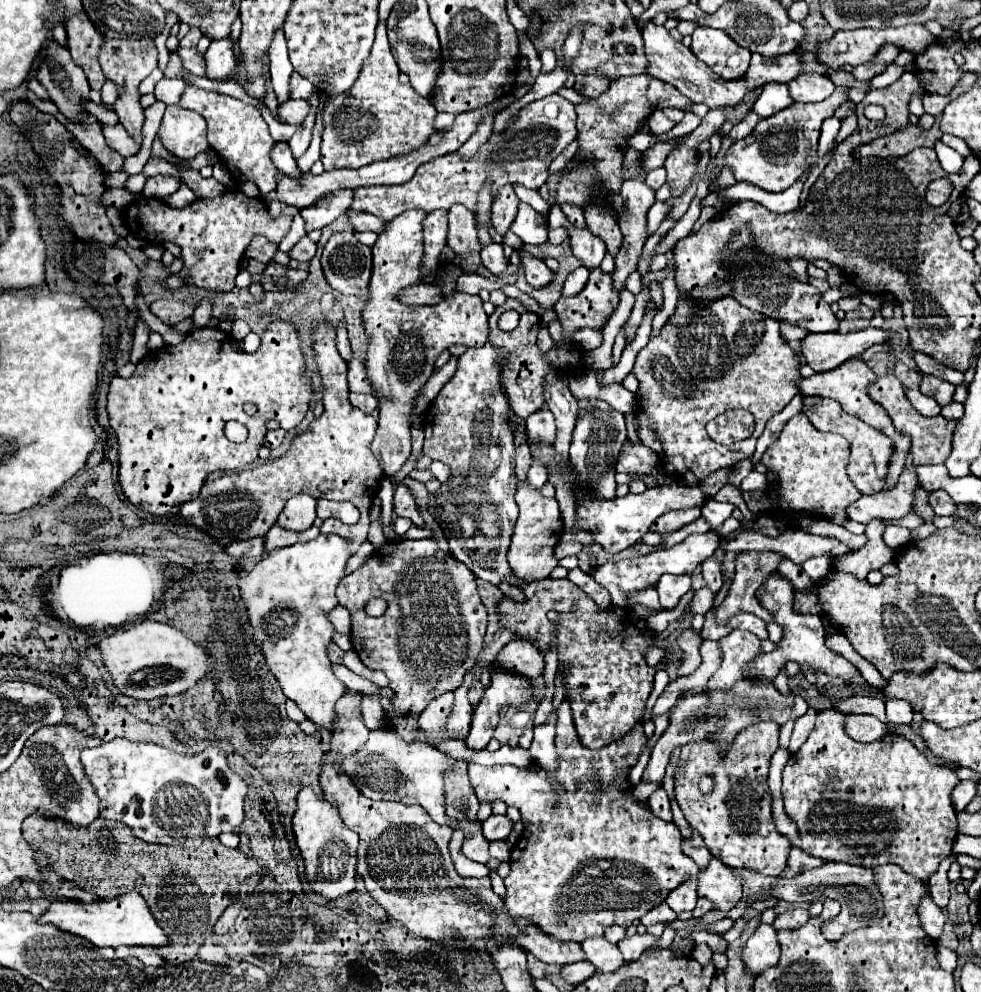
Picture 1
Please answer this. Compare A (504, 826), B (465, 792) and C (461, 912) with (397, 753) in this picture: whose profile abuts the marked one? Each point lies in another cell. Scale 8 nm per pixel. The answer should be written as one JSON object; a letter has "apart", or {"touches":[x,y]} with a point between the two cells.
{"A":{"touches":[483,834]},"B":{"touches":[444,798]},"C":{"touches":[386,800]}}

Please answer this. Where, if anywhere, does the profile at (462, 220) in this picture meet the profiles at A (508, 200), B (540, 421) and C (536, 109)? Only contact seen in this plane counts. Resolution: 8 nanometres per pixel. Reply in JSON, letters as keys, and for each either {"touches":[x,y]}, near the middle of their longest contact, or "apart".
{"A":"apart","B":"apart","C":{"touches":[473,217]}}

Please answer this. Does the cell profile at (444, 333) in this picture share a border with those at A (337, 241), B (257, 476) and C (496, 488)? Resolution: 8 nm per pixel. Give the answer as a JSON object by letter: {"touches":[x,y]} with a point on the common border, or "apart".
{"A":{"touches":[371,271]},"B":{"touches":[373,452]},"C":{"touches":[477,347]}}

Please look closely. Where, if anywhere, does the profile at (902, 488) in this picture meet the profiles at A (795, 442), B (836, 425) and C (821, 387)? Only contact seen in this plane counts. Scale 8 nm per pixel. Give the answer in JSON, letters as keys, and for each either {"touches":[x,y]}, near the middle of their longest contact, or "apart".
{"A":{"touches":[851,503]},"B":{"touches":[874,493]},"C":{"touches":[895,482]}}

